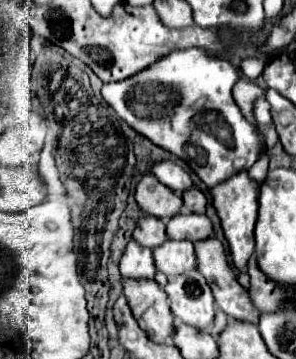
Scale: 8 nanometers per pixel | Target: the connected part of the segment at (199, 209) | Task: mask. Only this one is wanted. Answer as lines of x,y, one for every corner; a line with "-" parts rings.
192,187
184,193
184,207
194,213
206,213
206,203
208,203
206,195
196,187

